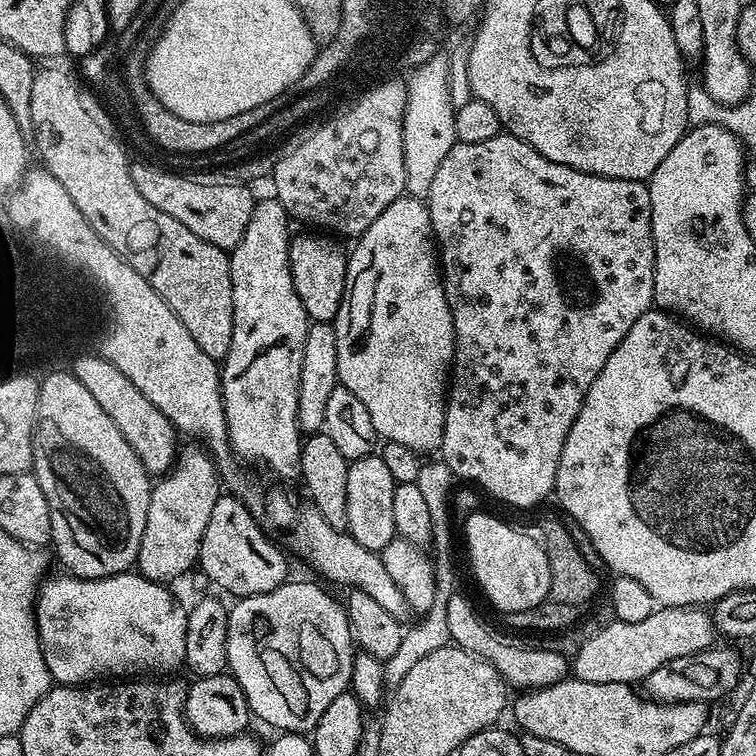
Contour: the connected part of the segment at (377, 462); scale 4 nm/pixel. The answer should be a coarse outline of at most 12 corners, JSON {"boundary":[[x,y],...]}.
{"boundary":[[379,454],[351,461],[347,533],[381,552],[397,539],[394,490]]}

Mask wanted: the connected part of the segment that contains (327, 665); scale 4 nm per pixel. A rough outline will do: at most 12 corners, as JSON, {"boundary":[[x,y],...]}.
{"boundary":[[289,579],[228,608],[249,713],[311,733],[349,691],[348,610]]}

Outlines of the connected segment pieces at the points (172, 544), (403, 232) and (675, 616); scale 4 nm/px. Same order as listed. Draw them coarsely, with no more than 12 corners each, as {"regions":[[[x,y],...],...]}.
{"regions":[[[197,443],[153,485],[139,575],[169,583],[199,561],[222,480]],[[432,219],[355,241],[338,381],[377,437],[435,453],[456,335]],[[657,607],[600,628],[570,668],[586,682],[642,682],[713,647],[703,607]]]}

